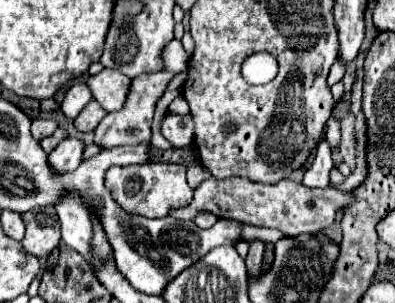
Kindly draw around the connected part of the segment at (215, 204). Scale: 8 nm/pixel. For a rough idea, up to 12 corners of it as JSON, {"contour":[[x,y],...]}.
{"contour":[[290,178],[204,180],[172,216],[198,212],[316,234],[350,202],[348,192]]}

